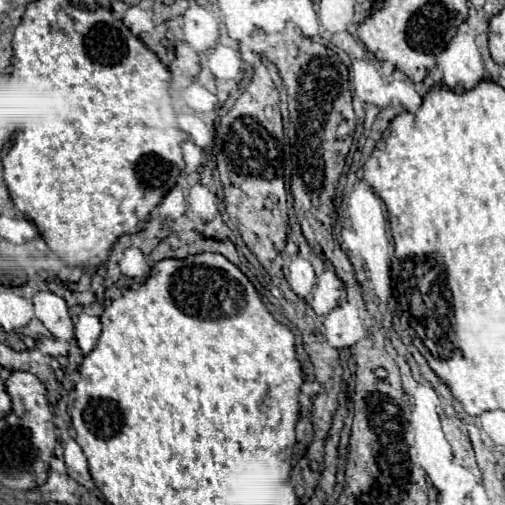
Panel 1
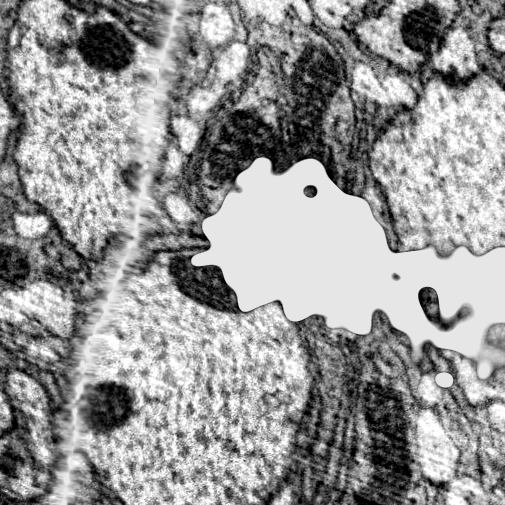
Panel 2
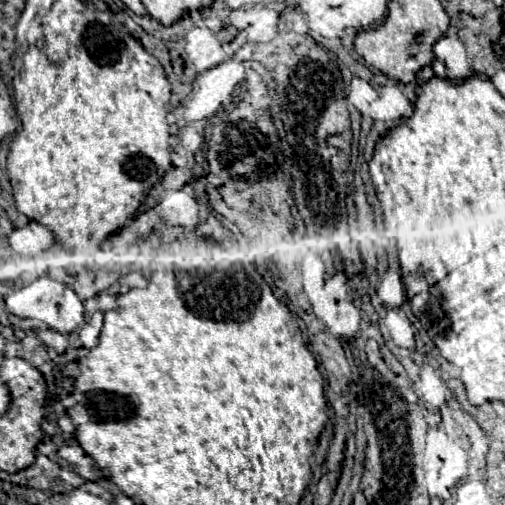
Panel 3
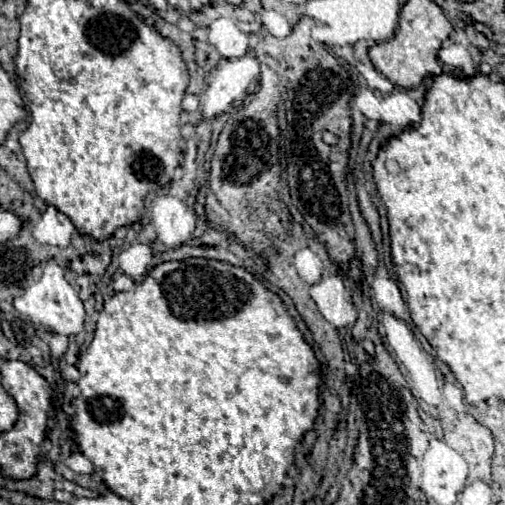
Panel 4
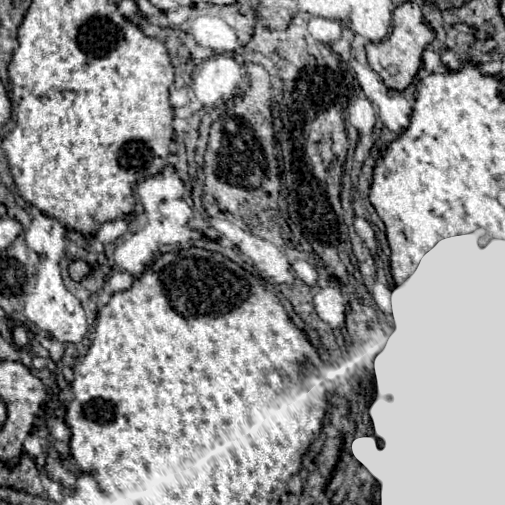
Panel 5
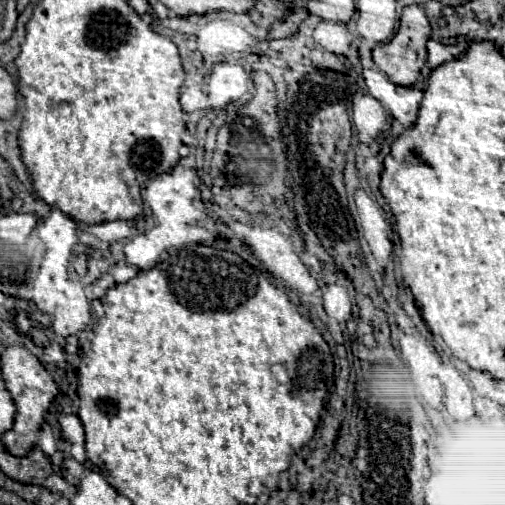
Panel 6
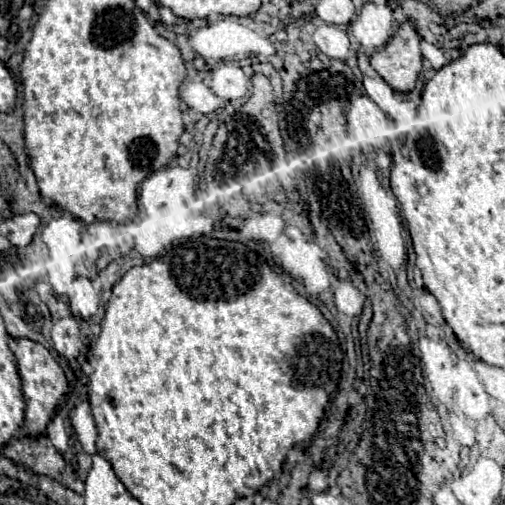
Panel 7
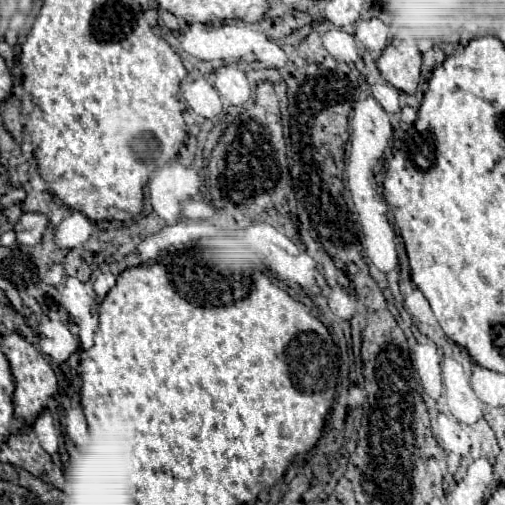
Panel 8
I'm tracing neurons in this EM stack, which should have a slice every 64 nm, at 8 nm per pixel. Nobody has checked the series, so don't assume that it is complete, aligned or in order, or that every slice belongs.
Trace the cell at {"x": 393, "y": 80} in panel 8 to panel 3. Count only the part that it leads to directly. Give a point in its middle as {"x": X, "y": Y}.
{"x": 416, "y": 19}

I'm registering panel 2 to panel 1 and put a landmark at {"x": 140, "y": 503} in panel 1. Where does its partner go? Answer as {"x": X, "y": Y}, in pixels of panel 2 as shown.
{"x": 141, "y": 493}

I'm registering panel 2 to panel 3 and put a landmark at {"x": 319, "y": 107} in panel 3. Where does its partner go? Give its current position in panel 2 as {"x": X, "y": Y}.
{"x": 323, "y": 97}

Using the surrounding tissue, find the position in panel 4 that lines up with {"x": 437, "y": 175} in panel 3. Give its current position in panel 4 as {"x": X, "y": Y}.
{"x": 448, "y": 181}

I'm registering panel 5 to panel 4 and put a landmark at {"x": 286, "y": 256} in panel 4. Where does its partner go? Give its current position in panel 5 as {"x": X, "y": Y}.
{"x": 284, "y": 264}

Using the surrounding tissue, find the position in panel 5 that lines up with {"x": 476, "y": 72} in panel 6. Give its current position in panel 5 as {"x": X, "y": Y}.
{"x": 465, "y": 81}

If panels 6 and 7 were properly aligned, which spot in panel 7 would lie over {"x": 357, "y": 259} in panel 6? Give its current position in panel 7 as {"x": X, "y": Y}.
{"x": 367, "y": 253}

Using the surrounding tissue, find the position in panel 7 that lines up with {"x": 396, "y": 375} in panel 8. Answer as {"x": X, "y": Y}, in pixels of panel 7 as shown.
{"x": 406, "y": 372}

